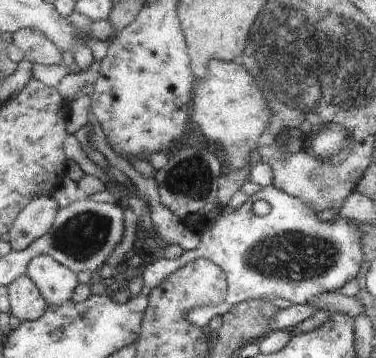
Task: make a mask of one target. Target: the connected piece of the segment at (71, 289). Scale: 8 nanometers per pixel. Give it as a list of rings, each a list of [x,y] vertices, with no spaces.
[[[50,255],[36,257],[26,275],[36,281],[51,305],[65,305],[74,301],[73,296],[80,286],[78,273]]]

